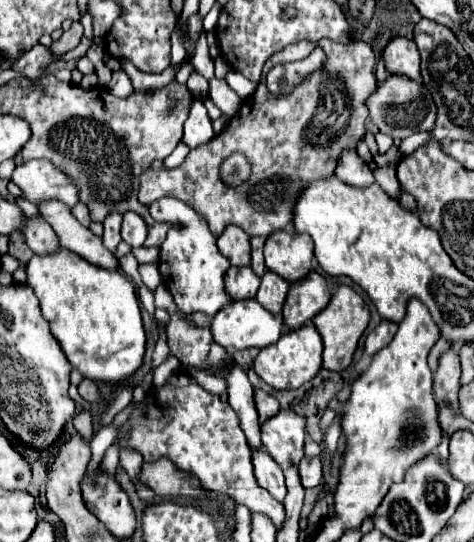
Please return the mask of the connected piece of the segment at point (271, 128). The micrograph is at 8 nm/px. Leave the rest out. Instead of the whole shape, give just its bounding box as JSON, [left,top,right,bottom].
[138,40,376,236]

